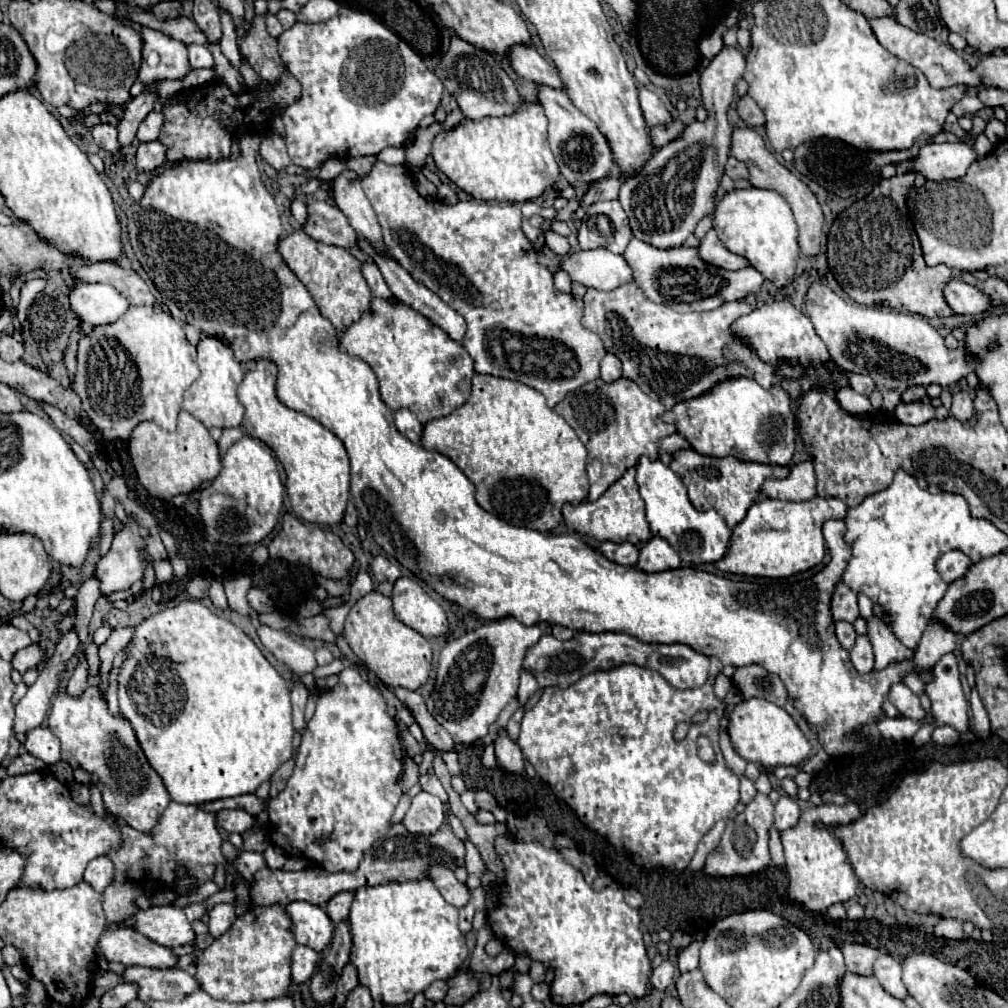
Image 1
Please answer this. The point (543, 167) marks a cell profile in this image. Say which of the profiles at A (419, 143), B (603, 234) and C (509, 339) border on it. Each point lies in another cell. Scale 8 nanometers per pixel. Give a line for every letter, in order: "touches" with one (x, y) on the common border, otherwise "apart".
A: touches (432, 141)
B: apart
C: touches (496, 200)

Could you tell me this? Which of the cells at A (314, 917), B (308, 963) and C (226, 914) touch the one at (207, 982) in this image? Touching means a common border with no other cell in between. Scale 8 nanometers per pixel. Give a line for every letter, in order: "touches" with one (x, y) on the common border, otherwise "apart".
A: touches (292, 925)
B: touches (289, 966)
C: touches (228, 929)

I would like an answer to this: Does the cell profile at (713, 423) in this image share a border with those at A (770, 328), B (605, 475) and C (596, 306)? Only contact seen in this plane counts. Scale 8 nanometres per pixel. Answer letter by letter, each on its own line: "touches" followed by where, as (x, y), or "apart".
A: apart
B: touches (668, 422)
C: touches (719, 383)

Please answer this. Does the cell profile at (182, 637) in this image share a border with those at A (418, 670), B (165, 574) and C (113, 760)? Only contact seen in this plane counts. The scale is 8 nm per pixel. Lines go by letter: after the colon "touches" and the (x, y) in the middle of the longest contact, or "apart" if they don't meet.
A: apart
B: apart
C: touches (145, 755)

